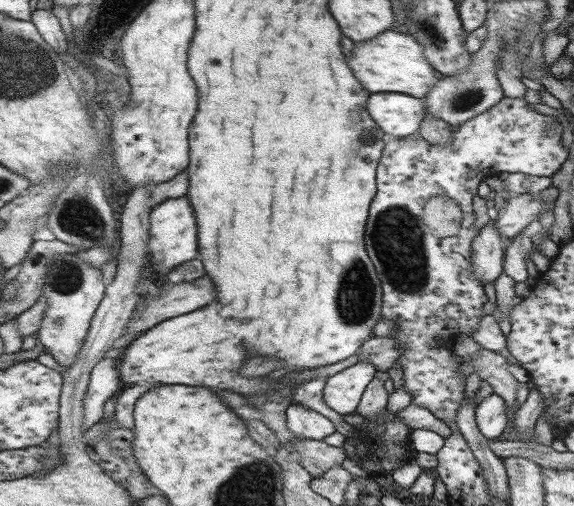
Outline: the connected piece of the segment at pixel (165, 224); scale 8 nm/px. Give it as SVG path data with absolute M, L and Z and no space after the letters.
M190 196L167 200L153 209L151 214L151 270L168 275L176 266L200 256L200 248L198 248L200 246L198 244L198 218L196 218L196 208L194 208Z

